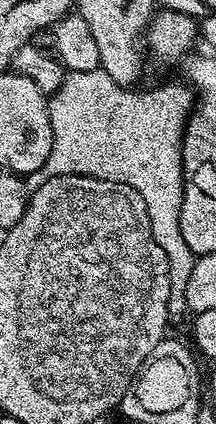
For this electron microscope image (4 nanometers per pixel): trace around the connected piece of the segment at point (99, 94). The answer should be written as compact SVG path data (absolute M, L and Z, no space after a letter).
M100 69L88 71L87 73L79 73L78 71L68 72L63 81L63 85L59 85L59 89L54 95L48 96L51 133L53 134L51 153L47 157L45 164L39 169L35 169L35 173L24 176L25 186L29 189L43 185L45 180L55 177L56 175L86 175L87 177L95 177L96 179L102 179L103 181L115 181L116 183L131 185L131 189L135 189L135 193L139 193L139 197L143 197L143 205L147 205L147 217L151 221L151 233L155 237L159 249L163 249L163 253L167 253L169 272L171 273L169 314L174 320L181 319L184 315L187 315L185 290L187 289L187 277L191 277L191 269L193 268L193 261L195 258L193 251L187 249L187 241L183 241L183 233L179 229L179 213L181 212L181 206L183 205L183 189L185 188L185 178L181 172L181 141L185 138L185 124L188 123L189 116L192 115L195 110L194 92L190 90L188 86L185 87L179 83L165 83L162 87L155 87L151 91L141 91L136 95L136 90L126 89L121 87L118 83L113 83L111 77L107 77L107 73Z

